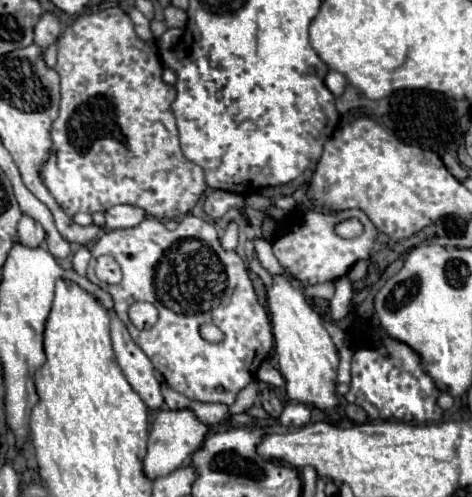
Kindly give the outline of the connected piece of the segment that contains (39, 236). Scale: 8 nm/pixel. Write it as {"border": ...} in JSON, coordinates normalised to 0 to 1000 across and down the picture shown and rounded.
{"border":[[[51,431],[38,447],[38,479],[42,487],[51,487],[51,495],[85,495],[97,471],[93,471],[93,459],[72,439]]]}

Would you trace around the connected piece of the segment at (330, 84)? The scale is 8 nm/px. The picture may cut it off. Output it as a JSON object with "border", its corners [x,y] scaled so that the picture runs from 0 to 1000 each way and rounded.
{"border":[[[699,141],[699,145],[691,149],[691,157],[686,157],[686,169],[691,169],[691,177],[695,177],[695,181],[699,181],[708,193],[720,193],[720,189],[729,185],[733,157],[729,157],[725,149],[716,149],[716,145]]]}

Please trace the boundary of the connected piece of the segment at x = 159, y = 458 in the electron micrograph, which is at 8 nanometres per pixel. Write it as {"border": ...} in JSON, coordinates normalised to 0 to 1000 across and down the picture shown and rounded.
{"border":[[[339,825],[322,853],[322,869],[314,881],[314,913],[301,934],[305,958],[314,958],[318,966],[331,966],[339,958],[356,958],[373,942],[390,938],[398,930],[398,922],[407,918],[407,909],[415,909],[428,897],[436,873],[441,873],[441,857],[428,849],[415,849],[415,837],[403,825],[369,825],[369,829]]]}

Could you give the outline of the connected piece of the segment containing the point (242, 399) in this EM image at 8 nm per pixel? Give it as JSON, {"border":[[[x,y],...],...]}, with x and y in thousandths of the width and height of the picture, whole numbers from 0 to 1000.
{"border":[[[534,765],[534,769],[530,769],[530,773],[525,773],[508,793],[504,793],[500,809],[483,821],[487,837],[508,833],[508,829],[521,829],[521,825],[538,813],[538,805],[547,801],[547,789],[551,789],[551,773],[547,773],[542,765]]]}

